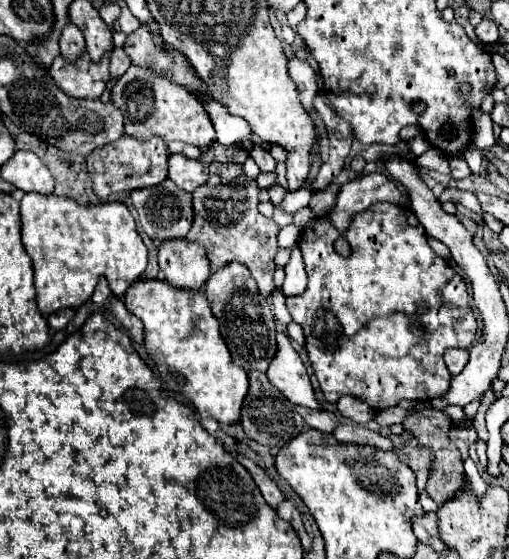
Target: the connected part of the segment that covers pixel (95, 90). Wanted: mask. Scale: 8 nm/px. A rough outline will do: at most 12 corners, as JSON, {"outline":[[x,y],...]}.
{"outline":[[109,56],[75,66],[55,58],[47,72],[67,96],[97,100]]}

